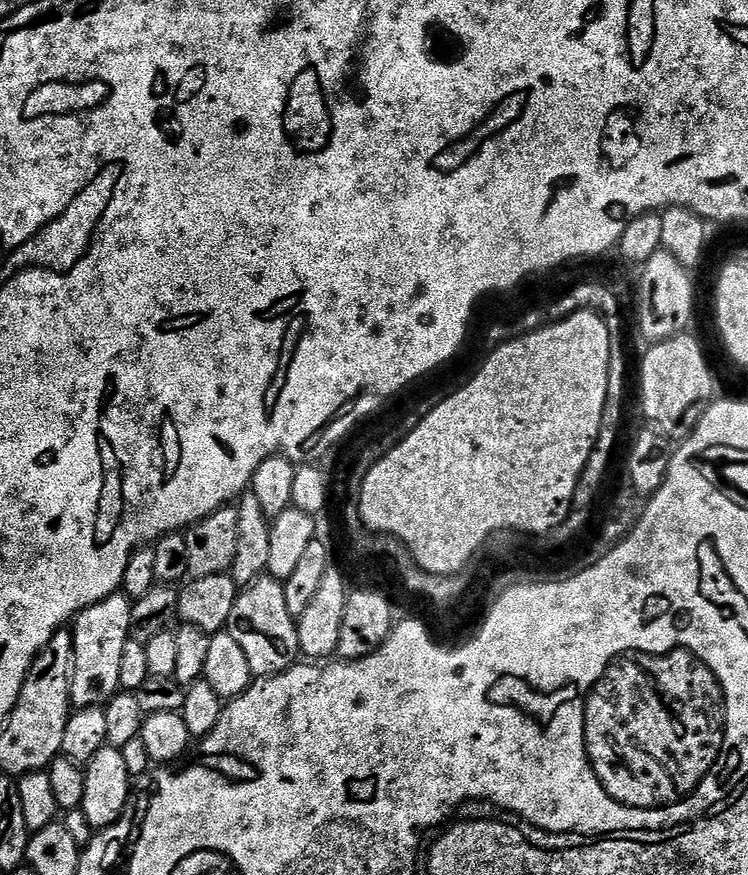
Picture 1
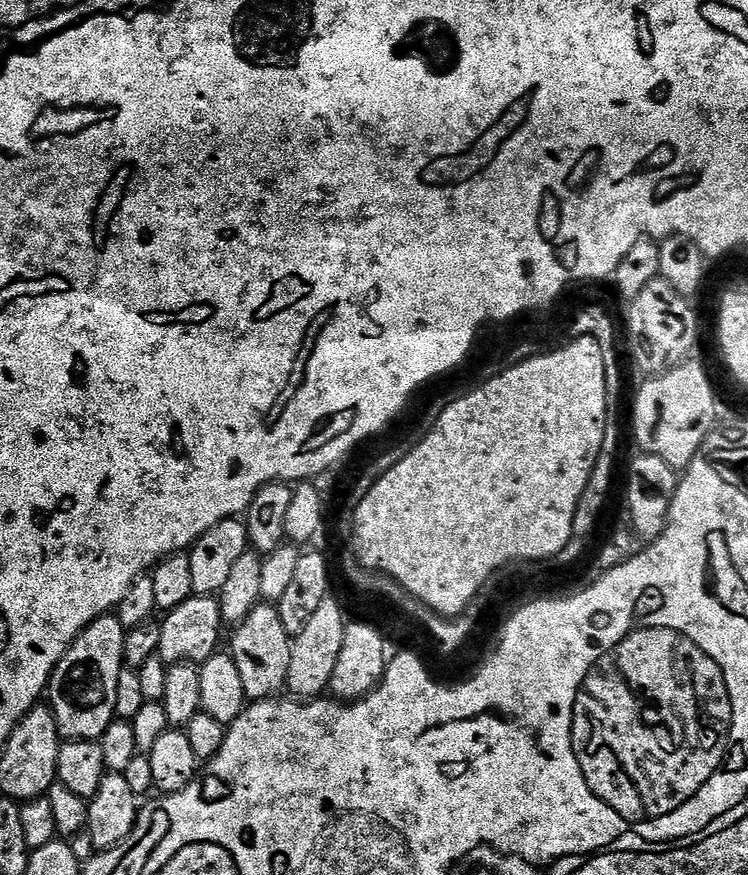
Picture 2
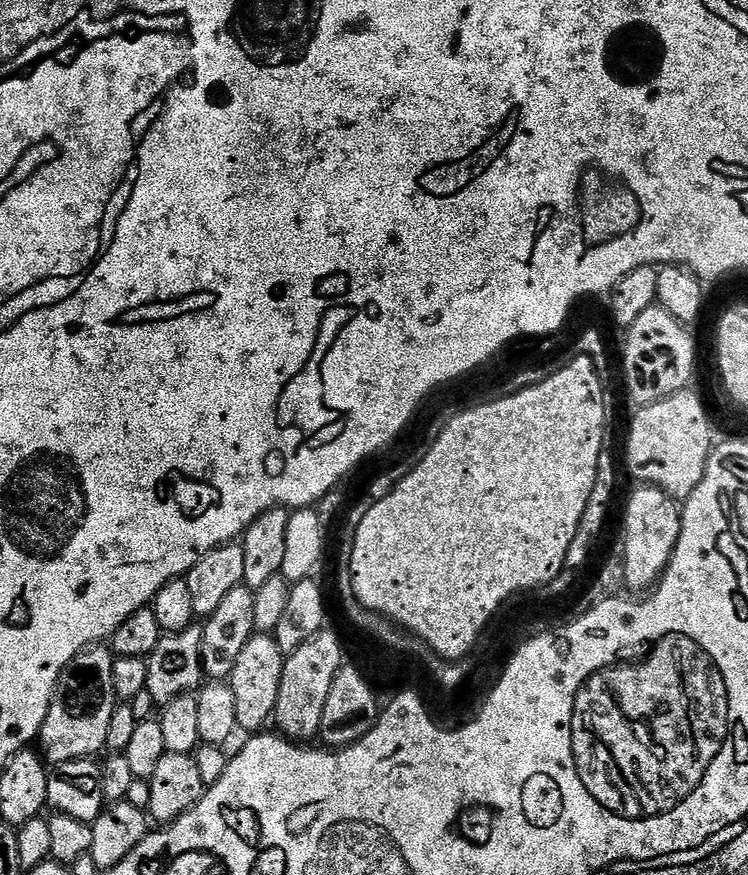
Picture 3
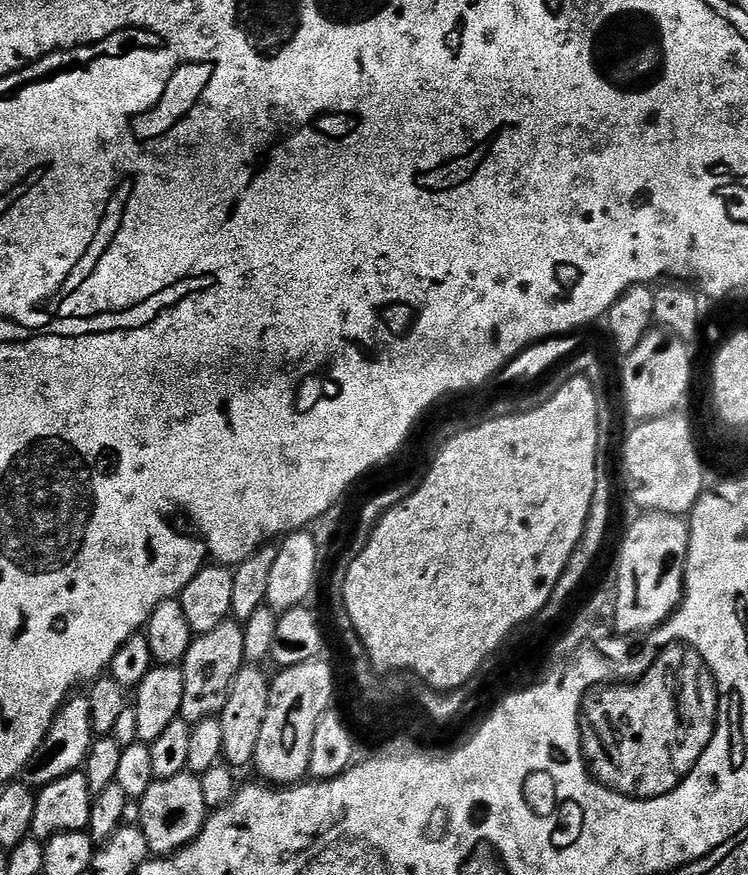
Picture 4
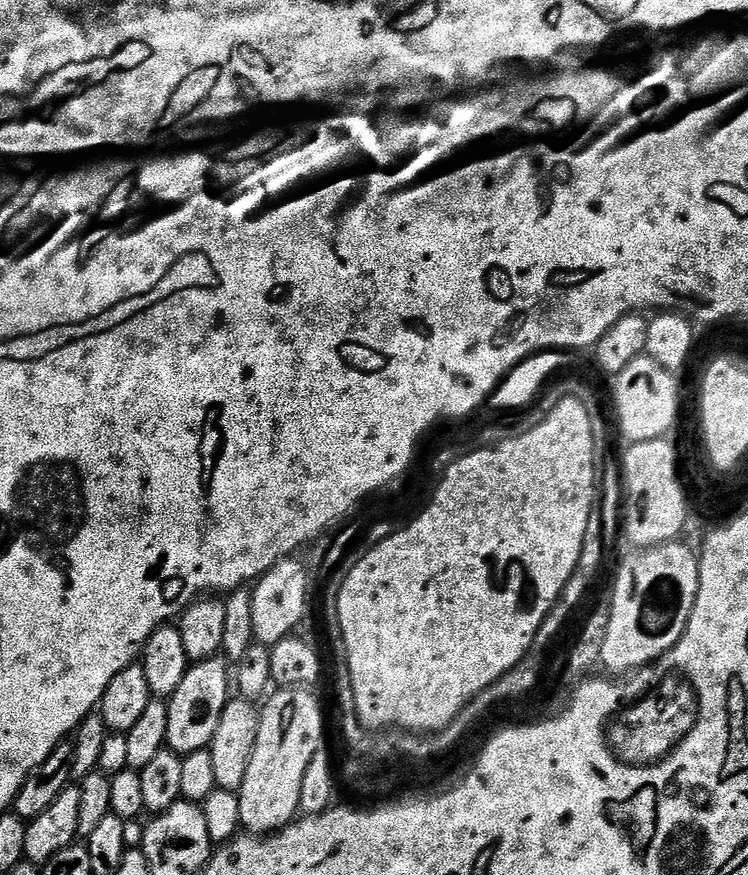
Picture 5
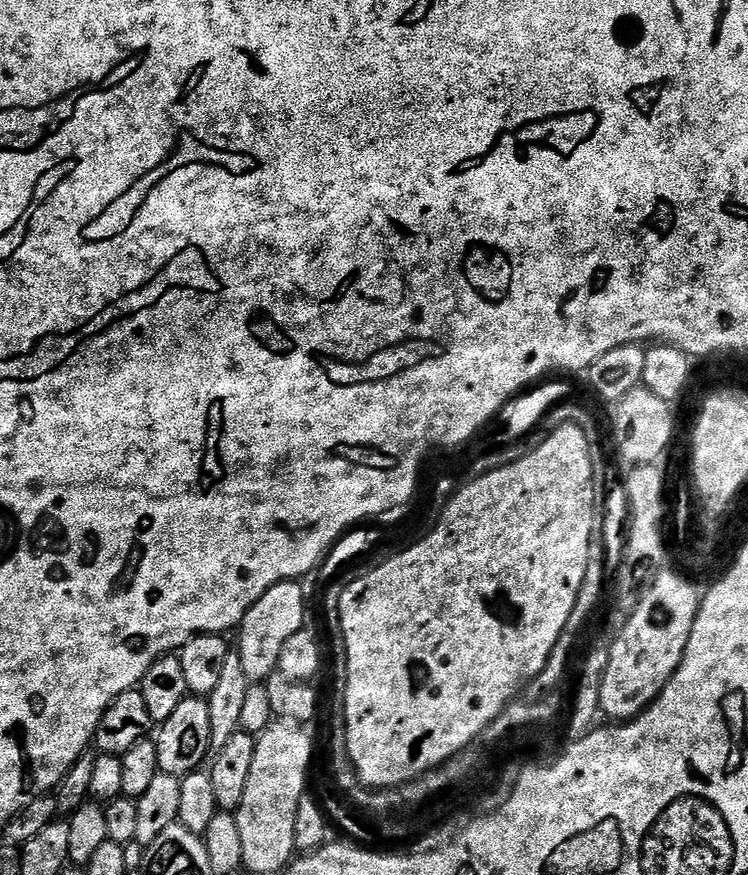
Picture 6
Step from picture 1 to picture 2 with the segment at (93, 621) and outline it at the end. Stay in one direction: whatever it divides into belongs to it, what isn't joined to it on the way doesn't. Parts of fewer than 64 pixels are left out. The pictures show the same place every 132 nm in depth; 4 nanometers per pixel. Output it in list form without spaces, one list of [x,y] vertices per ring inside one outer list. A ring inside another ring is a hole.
[[[114,614],[100,616],[80,631],[80,636],[68,647],[66,654],[56,664],[52,677],[48,680],[46,703],[54,714],[61,737],[69,740],[99,741],[102,734],[117,719],[116,703],[118,702],[118,674],[126,667],[124,662],[124,638],[126,630]]]

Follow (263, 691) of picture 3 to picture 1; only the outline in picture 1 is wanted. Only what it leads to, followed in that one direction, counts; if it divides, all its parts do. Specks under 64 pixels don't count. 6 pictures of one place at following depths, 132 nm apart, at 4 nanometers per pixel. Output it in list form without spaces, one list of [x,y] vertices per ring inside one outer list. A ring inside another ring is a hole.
[[[261,578],[252,581],[237,595],[234,602],[234,610],[230,610],[226,631],[234,638],[234,642],[238,642],[238,646],[242,646],[242,654],[246,654],[246,662],[250,662],[250,670],[253,677],[267,678],[287,672],[293,664],[301,659],[302,653],[298,642],[297,623],[297,617],[292,616],[286,606],[283,583],[271,578]]]

